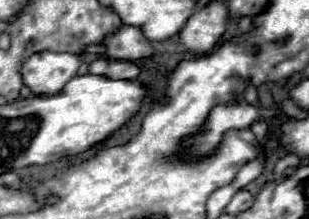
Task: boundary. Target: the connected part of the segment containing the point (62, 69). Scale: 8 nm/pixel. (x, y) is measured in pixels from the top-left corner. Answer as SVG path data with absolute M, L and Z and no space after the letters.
M41 51L25 57L21 63L23 83L35 95L55 95L73 75L77 75L79 57L75 53Z

